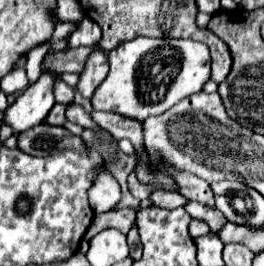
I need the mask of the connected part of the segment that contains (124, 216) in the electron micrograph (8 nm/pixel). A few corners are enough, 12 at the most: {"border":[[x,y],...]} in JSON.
{"border":[[133,208],[97,214],[85,232],[89,242],[105,228],[127,234],[135,222]]}

